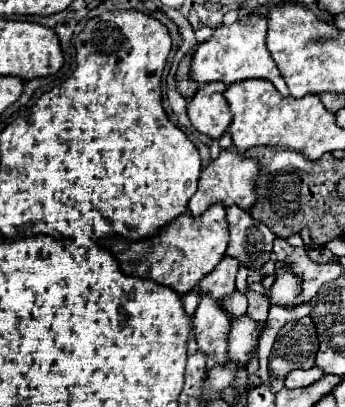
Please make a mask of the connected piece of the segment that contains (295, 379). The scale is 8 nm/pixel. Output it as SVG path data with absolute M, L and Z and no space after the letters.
M311 367L307 371L303 369L297 369L297 371L291 371L287 377L285 377L285 387L287 389L299 389L299 387L309 387L313 385L315 381L319 381L323 377L323 371L319 367Z

